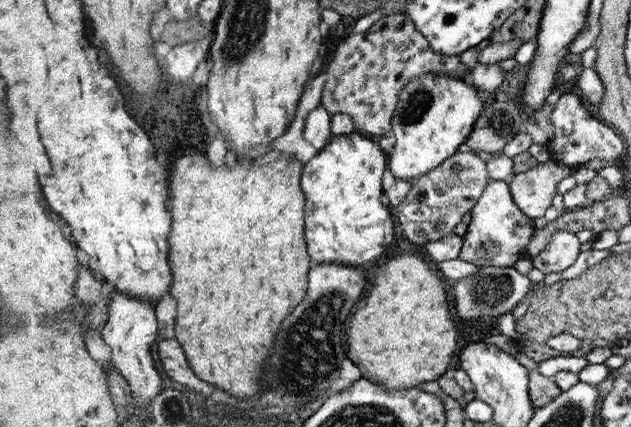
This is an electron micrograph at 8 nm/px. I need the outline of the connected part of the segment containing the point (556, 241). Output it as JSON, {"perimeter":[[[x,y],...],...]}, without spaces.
{"perimeter":[[[555,231],[548,238],[545,248],[531,258],[533,266],[545,275],[563,272],[578,259],[581,245],[575,233]]]}

